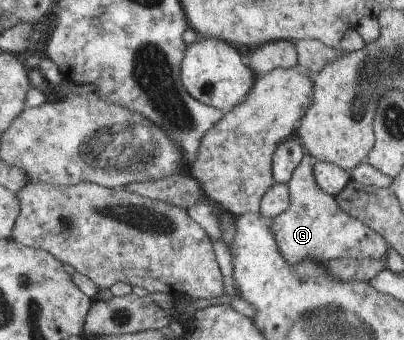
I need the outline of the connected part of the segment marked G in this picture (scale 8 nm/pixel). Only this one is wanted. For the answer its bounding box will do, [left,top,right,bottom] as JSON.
[271,153,388,265]

